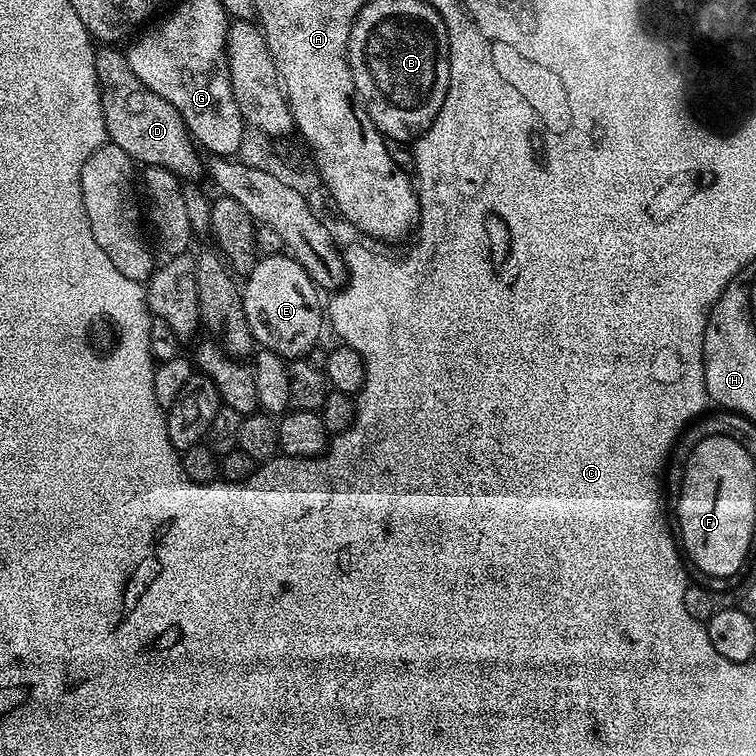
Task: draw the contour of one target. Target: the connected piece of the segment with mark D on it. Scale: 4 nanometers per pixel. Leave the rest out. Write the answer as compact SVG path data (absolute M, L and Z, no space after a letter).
M104 46L96 53L96 73L108 140L117 144L133 162L140 163L141 160L141 165L165 168L184 182L199 181L200 172L202 176L201 153L189 136L183 118L166 98L144 87L142 78L130 70L127 55L116 48L119 47Z

